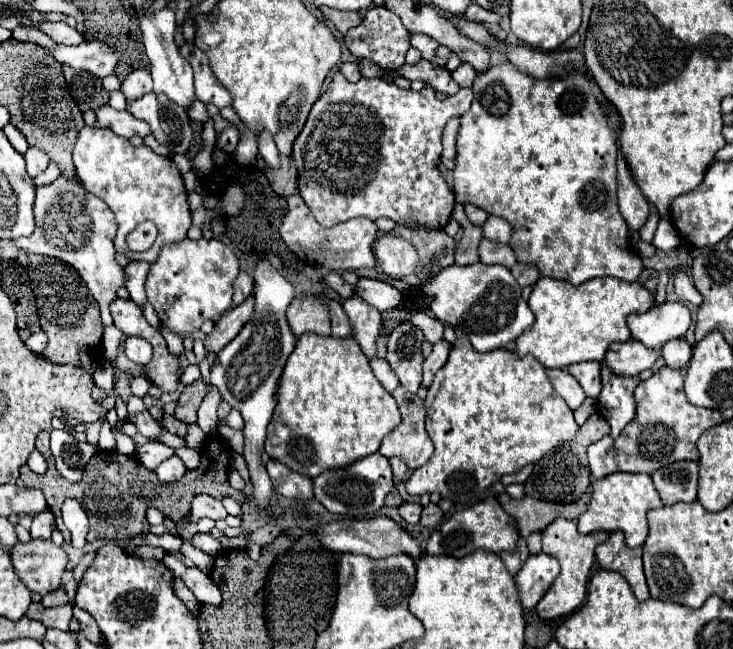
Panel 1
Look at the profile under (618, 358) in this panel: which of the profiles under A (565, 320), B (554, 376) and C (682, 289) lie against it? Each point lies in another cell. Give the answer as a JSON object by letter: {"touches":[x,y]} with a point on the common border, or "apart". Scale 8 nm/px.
{"A":{"touches":[614,342]},"B":"apart","C":"apart"}

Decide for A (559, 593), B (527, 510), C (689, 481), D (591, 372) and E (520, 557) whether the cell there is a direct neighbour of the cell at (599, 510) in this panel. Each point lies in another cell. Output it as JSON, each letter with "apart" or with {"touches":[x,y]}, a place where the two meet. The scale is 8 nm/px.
{"A":{"touches":[578,530]},"B":{"touches":[588,503]},"C":{"touches":[657,490]},"D":"apart","E":"apart"}

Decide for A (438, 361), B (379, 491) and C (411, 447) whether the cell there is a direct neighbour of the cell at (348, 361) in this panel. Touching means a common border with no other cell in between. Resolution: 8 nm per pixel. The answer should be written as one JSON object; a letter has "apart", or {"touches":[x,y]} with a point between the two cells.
{"A":"apart","B":{"touches":[346,466]},"C":{"touches":[396,425]}}

